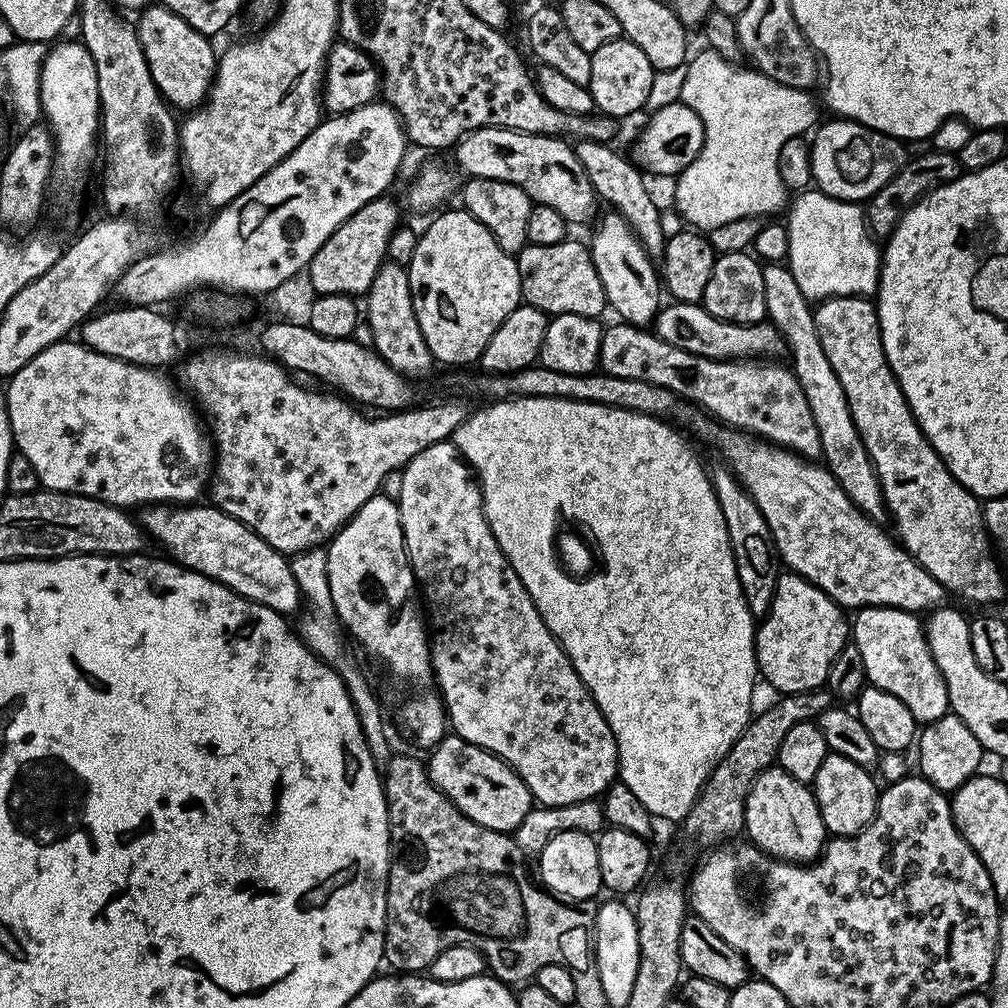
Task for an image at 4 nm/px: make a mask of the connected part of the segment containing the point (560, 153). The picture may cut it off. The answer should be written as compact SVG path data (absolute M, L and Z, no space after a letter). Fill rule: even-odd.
M479 128L455 145L455 167L460 167L468 178L477 176L510 182L521 188L533 204L545 204L558 210L569 225L576 226L597 215L598 197L590 186L590 178L586 178L582 162L578 162L575 147L567 143L567 139L558 136L519 132L513 128Z

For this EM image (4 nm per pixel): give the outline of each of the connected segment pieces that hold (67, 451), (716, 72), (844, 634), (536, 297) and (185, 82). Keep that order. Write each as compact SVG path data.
M80 342L68 343L47 347L7 381L12 442L15 451L30 458L41 485L54 492L89 496L125 510L132 510L135 504L199 501L214 471L214 444L209 433L200 429L201 417L193 401L187 395L179 396L177 385L172 385L163 371L98 354Z
M707 46L701 47L700 53L693 55L691 59L687 61L686 80L682 83L682 90L679 101L686 106L690 107L698 114L702 120L702 126L705 127L705 141L702 142L701 152L688 166L686 166L684 172L675 177L674 183L676 183L676 208L680 211L680 216L685 220L685 225L691 226L696 230L707 230L714 226L726 226L726 222L734 222L738 218L746 218L747 216L755 216L757 218L768 218L771 212L776 212L780 207L783 209L784 195L786 195L786 189L783 184L782 174L779 172L779 155L782 154L782 146L786 145L786 142L796 137L803 137L805 134L811 133L813 129L817 127L818 119L816 120L816 104L818 108L818 100L811 95L811 91L802 88L791 88L786 86L782 82L778 82L774 78L770 78L766 74L756 71L748 66L739 68L740 64L727 60L722 54L716 52L714 49Z
M785 571L776 579L776 589L772 605L759 621L756 629L756 666L761 677L764 676L777 688L777 693L812 692L828 683L830 666L834 658L850 640L850 624L839 604L836 604L818 586L803 580L795 572Z
M569 238L554 246L529 244L516 256L516 265L523 303L557 316L578 314L600 318L606 312L602 278L598 278L587 243L579 244L575 238Z
M149 6L139 13L140 20L135 21L136 33L142 42L142 54L150 66L150 74L156 83L156 89L169 105L177 109L195 110L207 100L216 79L218 63L217 49L212 49L213 41L194 30L190 22L178 18L163 6Z

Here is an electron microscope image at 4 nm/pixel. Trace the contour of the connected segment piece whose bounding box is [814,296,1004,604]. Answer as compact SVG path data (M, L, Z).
M831 296L829 300L819 301L814 308L814 326L818 330L818 342L822 342L822 350L826 350L826 358L830 358L830 366L834 366L834 374L838 374L838 382L842 382L842 390L846 390L846 402L850 402L850 414L854 418L854 426L858 426L858 434L862 438L862 442L866 446L866 450L872 459L872 465L876 471L878 482L882 486L882 494L884 495L884 506L887 515L892 516L892 520L896 523L895 535L898 537L899 543L911 554L920 565L927 570L934 578L938 578L938 582L943 586L945 593L961 596L964 600L969 600L972 604L996 604L1004 596L1004 576L1000 573L1000 564L996 561L993 541L990 539L988 528L984 524L984 509L981 501L970 490L966 490L966 486L959 484L950 474L950 470L942 462L942 458L930 446L930 442L922 434L922 430L917 426L915 418L912 416L911 410L908 408L906 398L902 394L900 384L896 381L896 375L893 374L888 359L884 353L882 346L882 334L880 333L880 323L878 322L878 314L876 313L875 303L871 299L863 296Z

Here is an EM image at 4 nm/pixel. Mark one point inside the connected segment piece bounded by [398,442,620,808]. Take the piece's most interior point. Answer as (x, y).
(506, 686)

